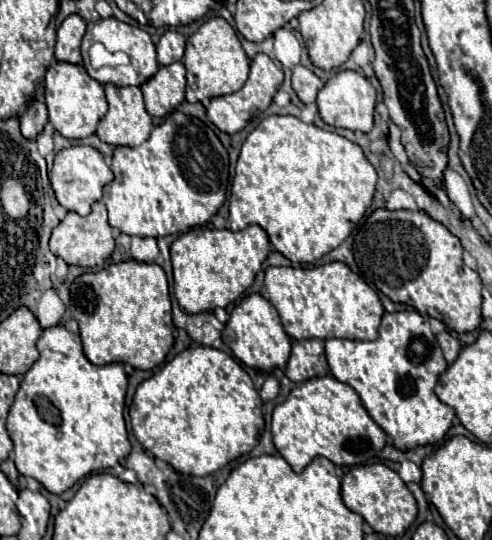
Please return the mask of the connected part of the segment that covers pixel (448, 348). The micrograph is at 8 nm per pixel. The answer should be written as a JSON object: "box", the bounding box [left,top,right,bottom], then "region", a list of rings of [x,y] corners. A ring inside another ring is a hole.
{"box":[437,332,461,364],"region":[[[439,332],[439,334],[437,334],[437,342],[439,342],[441,350],[443,350],[443,356],[445,356],[447,364],[453,364],[453,360],[457,358],[457,354],[459,354],[459,350],[461,350],[459,340],[453,338],[449,332]]]}

